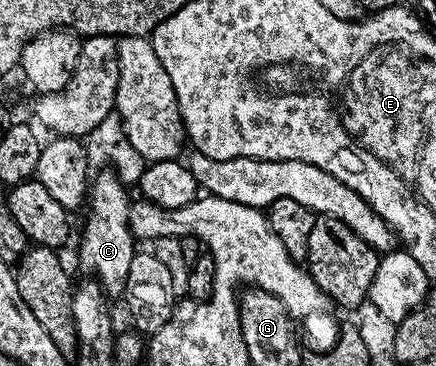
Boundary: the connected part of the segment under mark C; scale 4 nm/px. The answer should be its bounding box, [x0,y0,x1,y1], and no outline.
[78,169,137,295]

